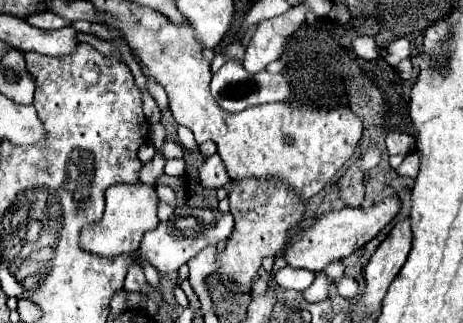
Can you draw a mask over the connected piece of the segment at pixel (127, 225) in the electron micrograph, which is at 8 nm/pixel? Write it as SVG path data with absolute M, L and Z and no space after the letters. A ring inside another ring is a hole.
M111 185L107 189L107 205L103 219L97 223L85 225L81 231L79 247L83 251L95 253L99 257L119 257L119 255L135 255L143 235L159 225L157 219L157 191L151 185Z

